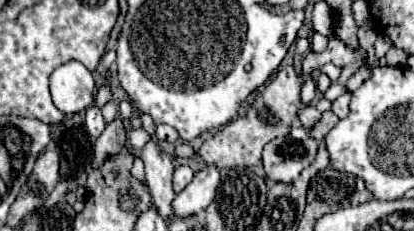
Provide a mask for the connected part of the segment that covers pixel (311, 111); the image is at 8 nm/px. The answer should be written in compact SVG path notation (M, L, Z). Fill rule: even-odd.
M309 104L299 110L299 122L303 124L303 128L311 130L315 126L315 122L319 122L319 118L321 118L321 112Z

